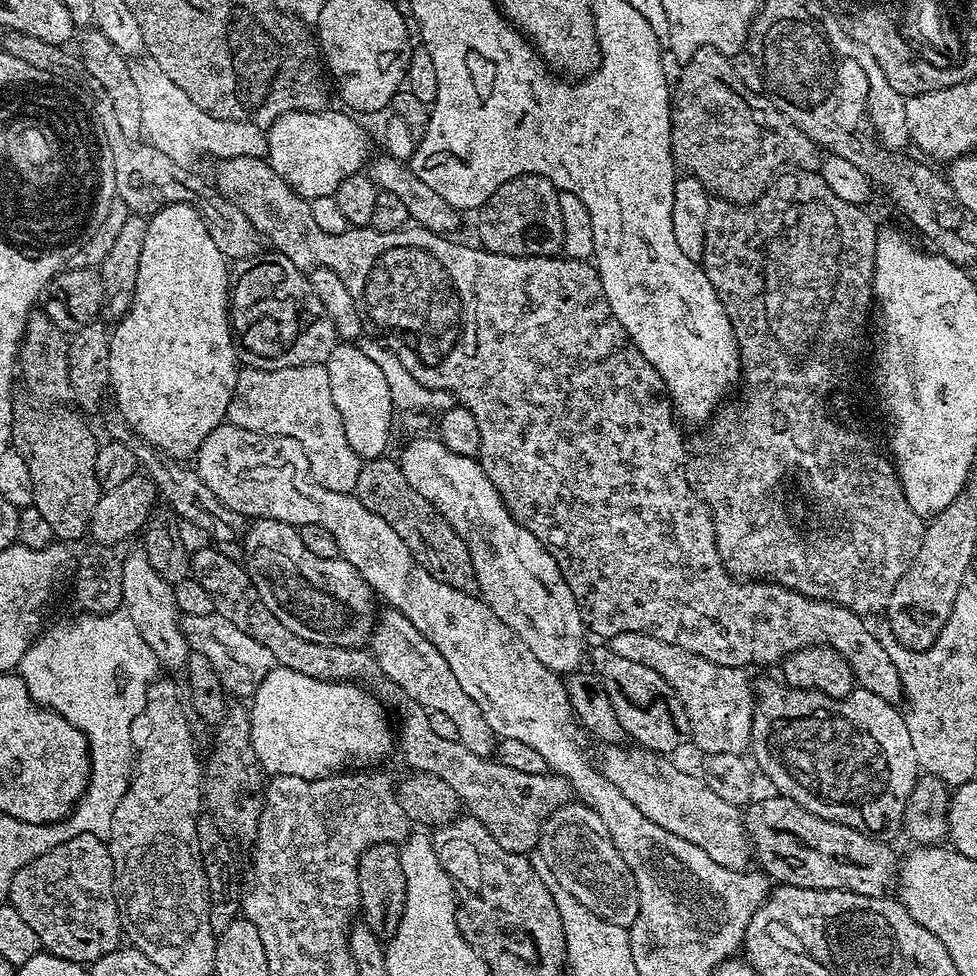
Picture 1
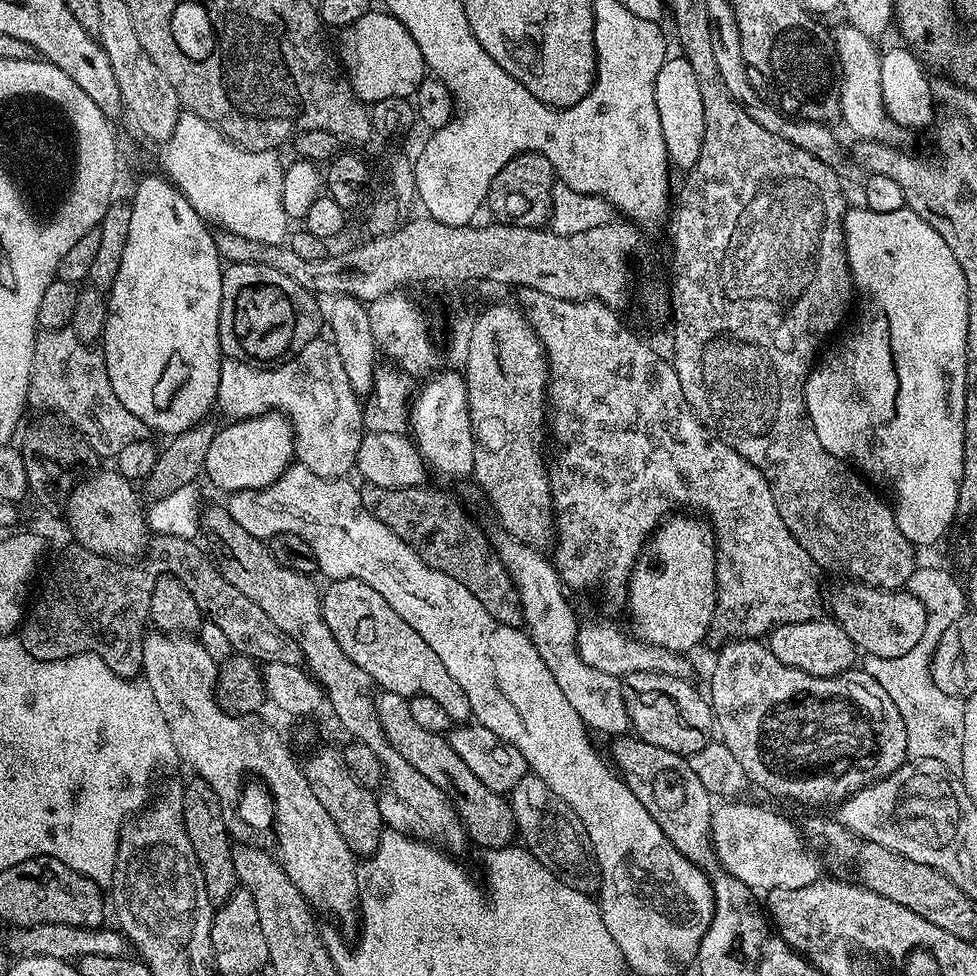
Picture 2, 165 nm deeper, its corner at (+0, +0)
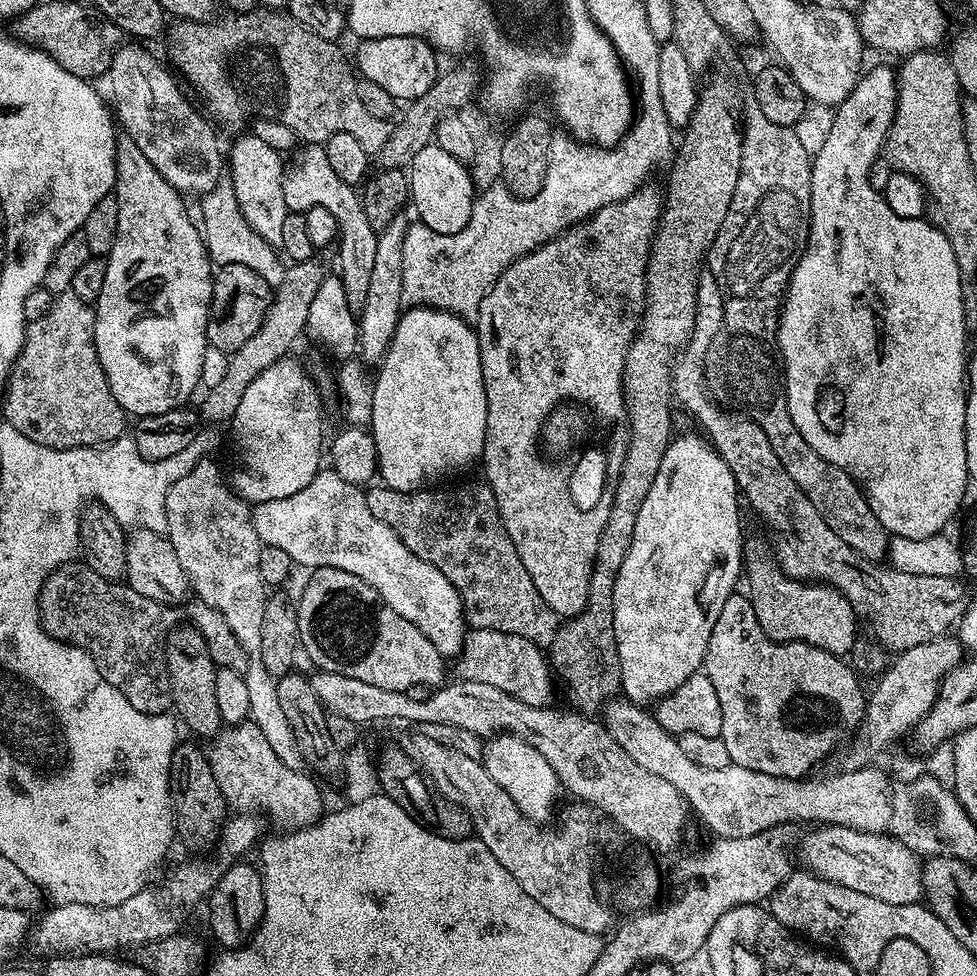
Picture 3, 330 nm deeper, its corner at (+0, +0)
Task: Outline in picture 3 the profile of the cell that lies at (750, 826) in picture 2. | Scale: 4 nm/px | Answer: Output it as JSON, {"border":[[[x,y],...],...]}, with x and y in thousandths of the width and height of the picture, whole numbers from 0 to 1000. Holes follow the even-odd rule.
{"border":[[[845,844],[830,849],[832,852],[819,865],[819,881],[826,892],[843,902],[866,908],[866,912],[878,912],[878,916],[890,916],[899,924],[911,924],[915,928],[943,925],[944,881],[923,863],[910,857],[883,852],[857,844]]]}

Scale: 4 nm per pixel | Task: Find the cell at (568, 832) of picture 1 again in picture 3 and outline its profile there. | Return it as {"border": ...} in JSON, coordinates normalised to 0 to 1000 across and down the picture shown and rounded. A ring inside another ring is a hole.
{"border":[[[509,752],[498,759],[493,766],[493,782],[502,797],[526,818],[526,826],[538,834],[548,844],[560,845],[561,840],[570,831],[569,819],[575,816],[573,798],[571,793],[567,793],[567,785],[547,768],[540,760],[534,760],[529,754],[519,752]]]}

